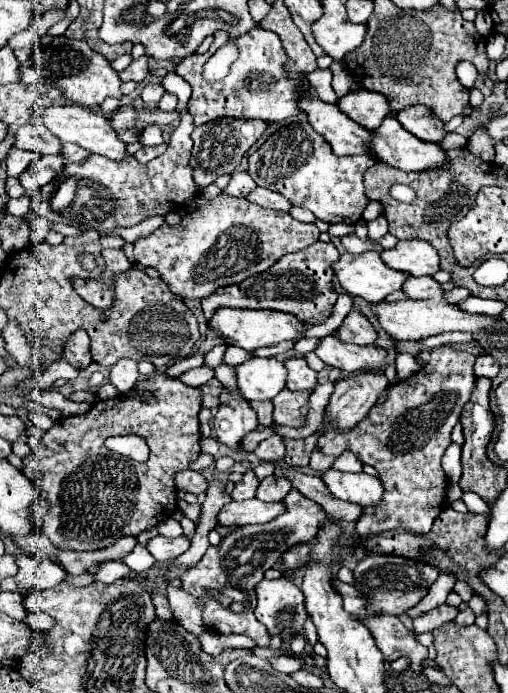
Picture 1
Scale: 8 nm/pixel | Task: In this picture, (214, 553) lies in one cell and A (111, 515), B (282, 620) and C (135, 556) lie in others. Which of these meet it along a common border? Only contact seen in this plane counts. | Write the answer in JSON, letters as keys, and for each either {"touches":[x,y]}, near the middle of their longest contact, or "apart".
{"A":"apart","B":{"touches":[256,606]},"C":"apart"}

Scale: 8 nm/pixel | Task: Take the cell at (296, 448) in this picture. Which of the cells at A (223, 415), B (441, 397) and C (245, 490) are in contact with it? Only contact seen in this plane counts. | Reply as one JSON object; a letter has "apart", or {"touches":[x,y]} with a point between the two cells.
{"A":"apart","B":{"touches":[313,449]},"C":"apart"}

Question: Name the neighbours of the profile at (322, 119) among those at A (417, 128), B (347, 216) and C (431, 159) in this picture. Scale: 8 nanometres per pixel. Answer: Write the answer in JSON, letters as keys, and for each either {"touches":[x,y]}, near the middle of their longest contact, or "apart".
{"A":"apart","B":{"touches":[326,141]},"C":{"touches":[366,142]}}

